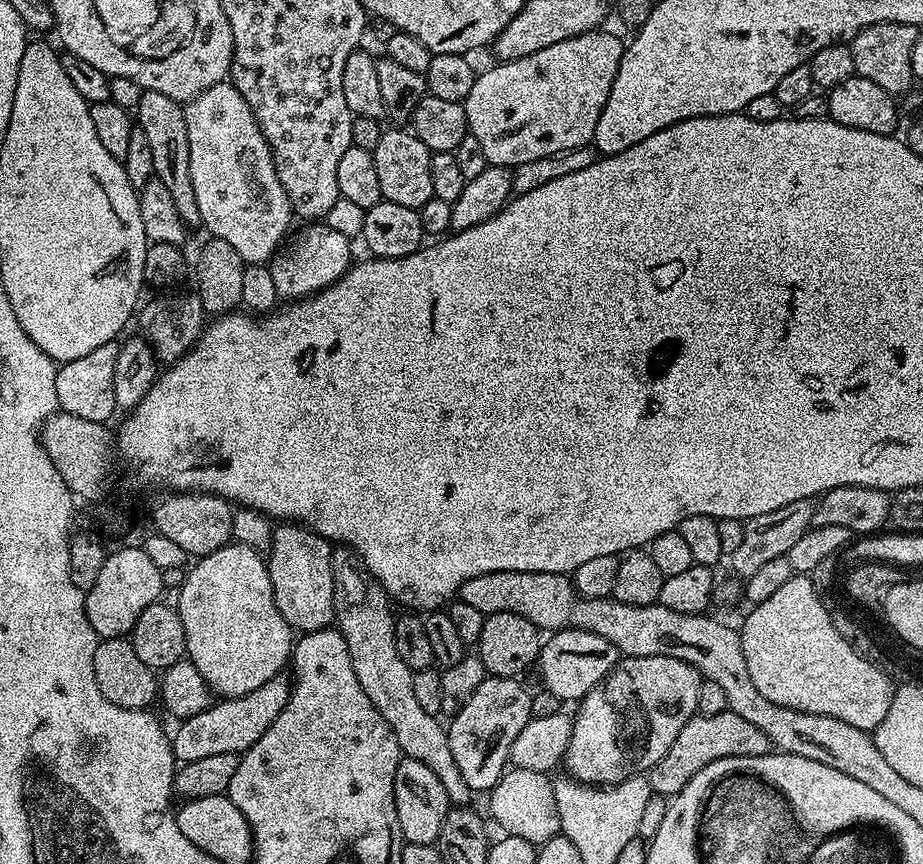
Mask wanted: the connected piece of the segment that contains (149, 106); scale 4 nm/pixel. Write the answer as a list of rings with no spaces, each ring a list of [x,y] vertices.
[[[144,92],[142,102],[134,110],[138,127],[146,130],[146,138],[150,147],[154,149],[155,179],[161,180],[170,189],[174,197],[174,206],[178,206],[178,214],[185,226],[199,225],[201,223],[198,203],[194,194],[194,185],[190,176],[190,145],[187,137],[185,105],[174,98],[166,98],[166,94],[157,92]]]

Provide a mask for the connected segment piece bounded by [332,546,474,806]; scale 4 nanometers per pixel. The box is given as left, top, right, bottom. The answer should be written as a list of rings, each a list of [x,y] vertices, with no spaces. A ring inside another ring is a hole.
[[[333,547],[332,569],[336,603],[334,624],[346,638],[350,662],[354,662],[354,674],[358,674],[362,690],[366,690],[366,698],[370,698],[378,714],[390,722],[390,730],[394,730],[394,738],[398,738],[401,753],[407,759],[426,762],[426,766],[438,774],[438,782],[442,782],[453,805],[467,805],[471,801],[468,799],[474,796],[474,791],[466,784],[461,770],[458,770],[458,765],[454,762],[445,725],[440,725],[436,716],[422,710],[414,694],[413,670],[406,666],[406,662],[402,662],[402,654],[398,654],[398,642],[394,638],[396,616],[392,612],[393,605],[388,591],[357,563],[350,548]]]

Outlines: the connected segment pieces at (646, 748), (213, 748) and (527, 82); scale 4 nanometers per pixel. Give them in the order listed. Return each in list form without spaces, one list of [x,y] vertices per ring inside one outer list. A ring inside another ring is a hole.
[[[624,656],[623,659],[612,667],[612,673],[598,686],[591,688],[586,695],[584,695],[584,699],[579,701],[578,708],[580,708],[580,713],[575,713],[572,721],[570,742],[568,743],[568,749],[564,751],[564,759],[562,761],[567,775],[581,784],[607,786],[610,784],[621,784],[623,780],[631,776],[649,773],[653,766],[674,746],[674,740],[678,736],[679,731],[686,726],[688,720],[691,719],[692,716],[697,715],[698,690],[700,689],[701,683],[702,677],[697,668],[690,666],[686,662],[682,662],[678,658],[670,658],[669,656]]]
[[[281,674],[270,678],[270,682],[262,682],[258,690],[241,696],[229,696],[217,699],[202,714],[194,714],[194,718],[179,721],[180,728],[171,737],[172,753],[180,764],[198,762],[198,758],[210,758],[214,754],[242,754],[266,730],[270,730],[270,722],[282,714],[284,703],[288,700],[290,680]]]
[[[597,30],[554,42],[546,50],[526,54],[526,58],[493,63],[493,68],[481,71],[474,82],[474,90],[464,99],[464,113],[469,133],[478,138],[489,164],[517,166],[556,156],[559,152],[572,152],[583,144],[593,143],[592,135],[598,118],[610,98],[618,66],[624,57],[625,41],[612,32]]]

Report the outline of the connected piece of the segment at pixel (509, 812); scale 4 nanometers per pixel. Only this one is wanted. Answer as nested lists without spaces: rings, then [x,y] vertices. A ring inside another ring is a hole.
[[[509,767],[493,785],[488,797],[488,808],[492,811],[493,818],[504,827],[503,831],[507,835],[526,838],[526,842],[537,846],[561,835],[558,802],[554,802],[552,780],[545,773]]]

